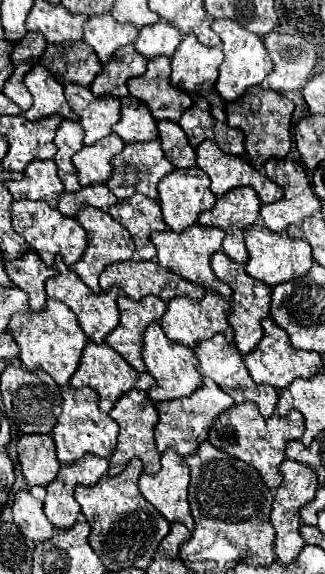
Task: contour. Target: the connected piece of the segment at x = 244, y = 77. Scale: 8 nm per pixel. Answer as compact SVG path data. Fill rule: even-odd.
M216 19L212 23L212 29L220 35L222 51L224 51L224 61L220 65L220 77L216 81L216 91L226 103L232 103L232 101L238 101L248 87L260 85L272 73L272 61L264 47L264 41L258 39L254 33L242 29L236 21Z

